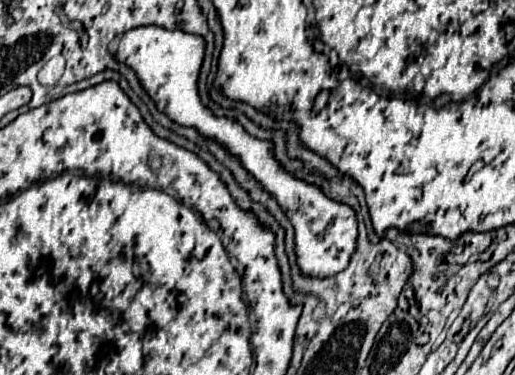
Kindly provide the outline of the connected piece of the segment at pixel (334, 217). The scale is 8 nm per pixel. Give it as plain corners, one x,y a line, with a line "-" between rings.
135,27
133,31
125,31
125,35
121,35
113,57
115,55
121,63
135,71
143,89
155,101
161,113
183,127
197,129
203,139
217,141
225,151
229,151
229,155
239,159
239,163
251,173
253,179
257,179
263,191
277,199
281,211
295,229
295,255
303,275
317,275
323,279
337,275
337,271
343,271
349,265
349,259
357,247
355,211
351,211
351,207
345,203
331,201
319,187
297,181
293,175
279,169
269,141
259,141
247,135
239,123
227,117
215,117
207,107
203,107
197,93
197,77
205,55
203,37
177,29
169,31
163,27

